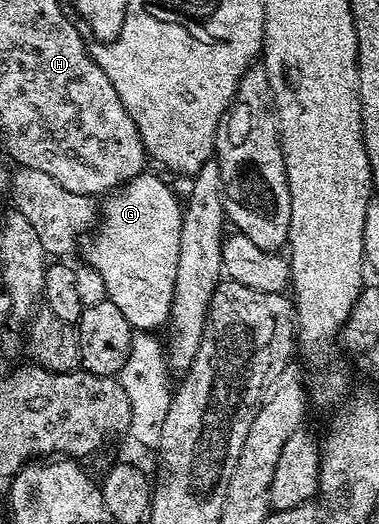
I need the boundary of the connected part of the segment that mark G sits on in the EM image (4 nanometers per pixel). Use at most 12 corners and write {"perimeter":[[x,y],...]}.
{"perimeter":[[111,190],[83,257],[132,330],[171,319],[183,205]]}

